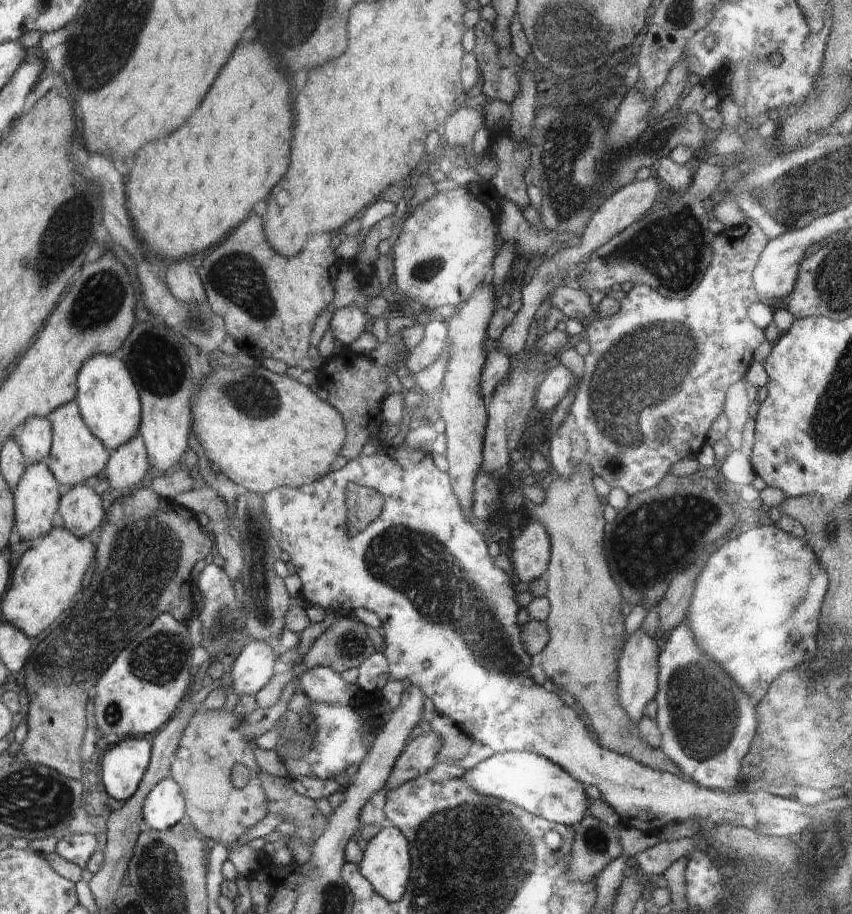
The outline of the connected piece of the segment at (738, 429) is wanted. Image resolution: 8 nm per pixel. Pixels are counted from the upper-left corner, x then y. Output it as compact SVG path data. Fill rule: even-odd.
M745 379L732 383L724 398L723 411L728 418L728 432L726 441L730 443L732 450L739 450L742 445L742 432L745 424L750 420L748 408L752 402L748 388L750 384Z

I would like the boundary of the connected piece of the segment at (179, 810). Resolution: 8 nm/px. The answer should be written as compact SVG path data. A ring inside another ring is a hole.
M168 776L164 778L164 780L158 782L156 786L153 786L146 795L142 809L144 827L148 828L153 836L157 833L168 831L177 822L182 820L185 810L186 807L185 798L183 797L183 790L172 777Z

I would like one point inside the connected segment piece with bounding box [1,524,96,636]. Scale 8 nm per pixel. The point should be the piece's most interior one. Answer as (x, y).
(47, 577)

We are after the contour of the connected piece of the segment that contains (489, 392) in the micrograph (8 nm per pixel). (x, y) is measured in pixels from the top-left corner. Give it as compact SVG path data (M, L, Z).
M494 349L486 354L486 360L481 370L479 393L484 400L484 404L490 402L493 394L499 386L506 380L510 368L510 355L499 349Z

